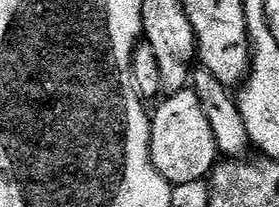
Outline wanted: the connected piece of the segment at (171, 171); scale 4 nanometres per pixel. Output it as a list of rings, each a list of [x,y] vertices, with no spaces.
[[[187,87],[179,93],[163,96],[158,103],[158,110],[153,110],[150,118],[150,159],[156,171],[165,181],[169,181],[171,186],[206,181],[213,173],[215,165],[219,164],[220,154],[216,139],[202,114],[202,108],[198,106],[198,98],[195,97],[193,88]]]

